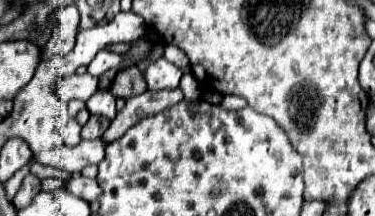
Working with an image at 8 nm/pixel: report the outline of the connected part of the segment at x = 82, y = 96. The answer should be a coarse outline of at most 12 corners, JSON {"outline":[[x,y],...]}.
{"outline":[[73,74],[57,84],[63,100],[89,100],[99,90],[99,78]]}

